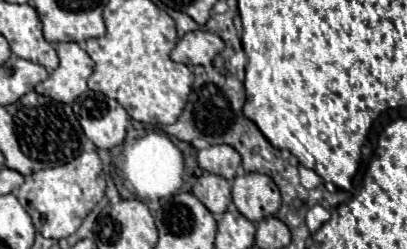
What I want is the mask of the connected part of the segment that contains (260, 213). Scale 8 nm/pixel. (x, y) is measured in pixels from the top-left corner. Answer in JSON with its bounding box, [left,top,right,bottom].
[232,172,280,224]

